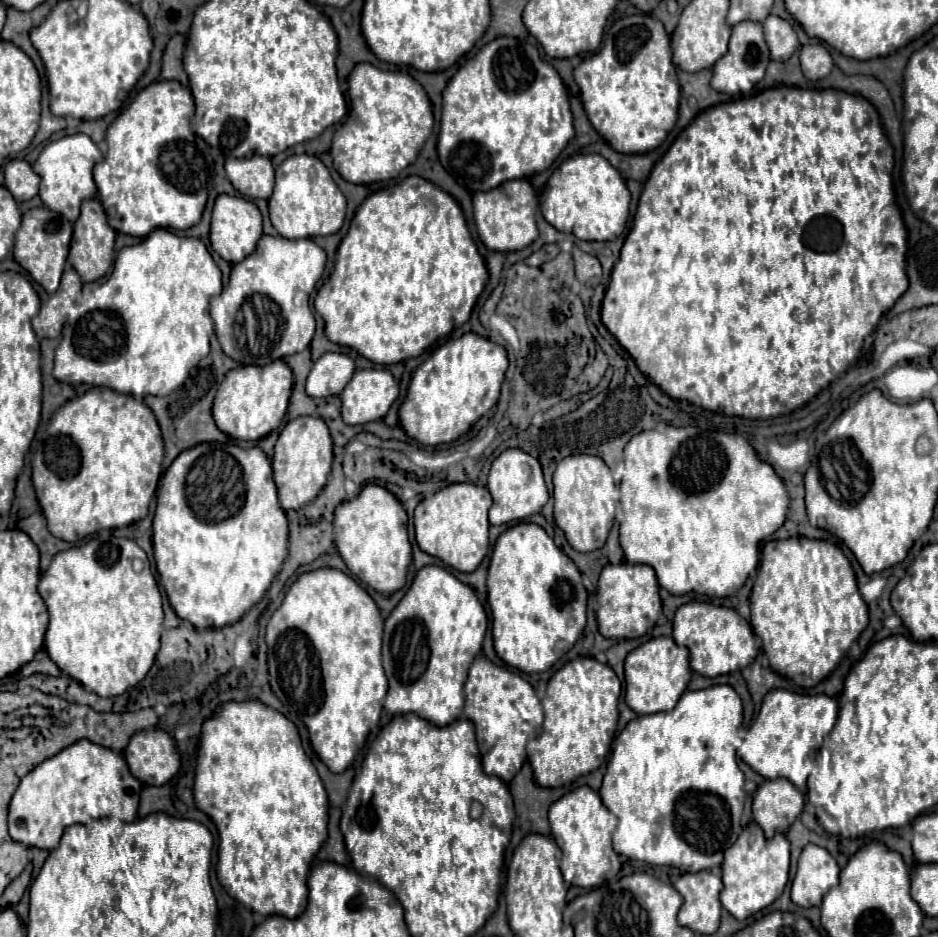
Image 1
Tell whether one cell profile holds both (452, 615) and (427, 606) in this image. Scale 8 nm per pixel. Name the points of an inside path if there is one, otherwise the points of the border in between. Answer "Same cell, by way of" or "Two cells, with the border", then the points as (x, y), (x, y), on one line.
Same cell, by way of (434, 625)

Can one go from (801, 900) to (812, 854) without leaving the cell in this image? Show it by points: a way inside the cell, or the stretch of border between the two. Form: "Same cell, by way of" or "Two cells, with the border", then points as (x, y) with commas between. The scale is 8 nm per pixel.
Same cell, by way of (799, 883)

